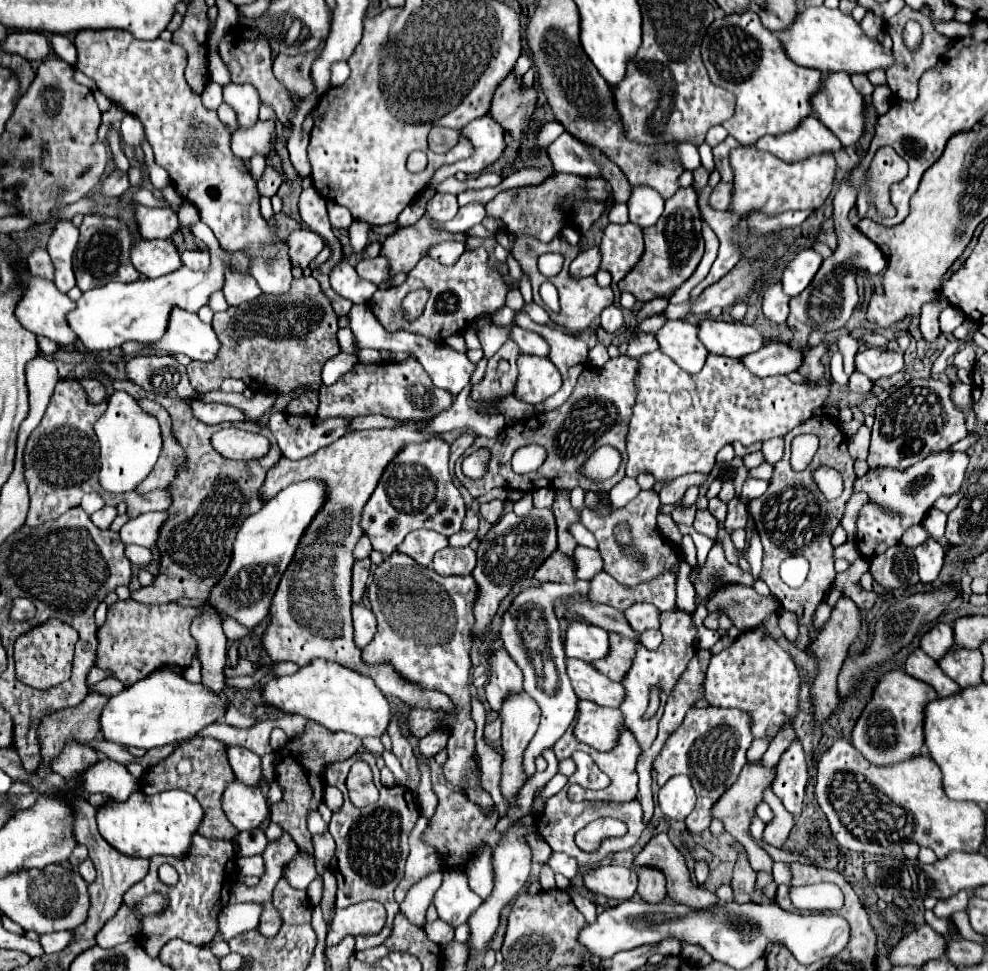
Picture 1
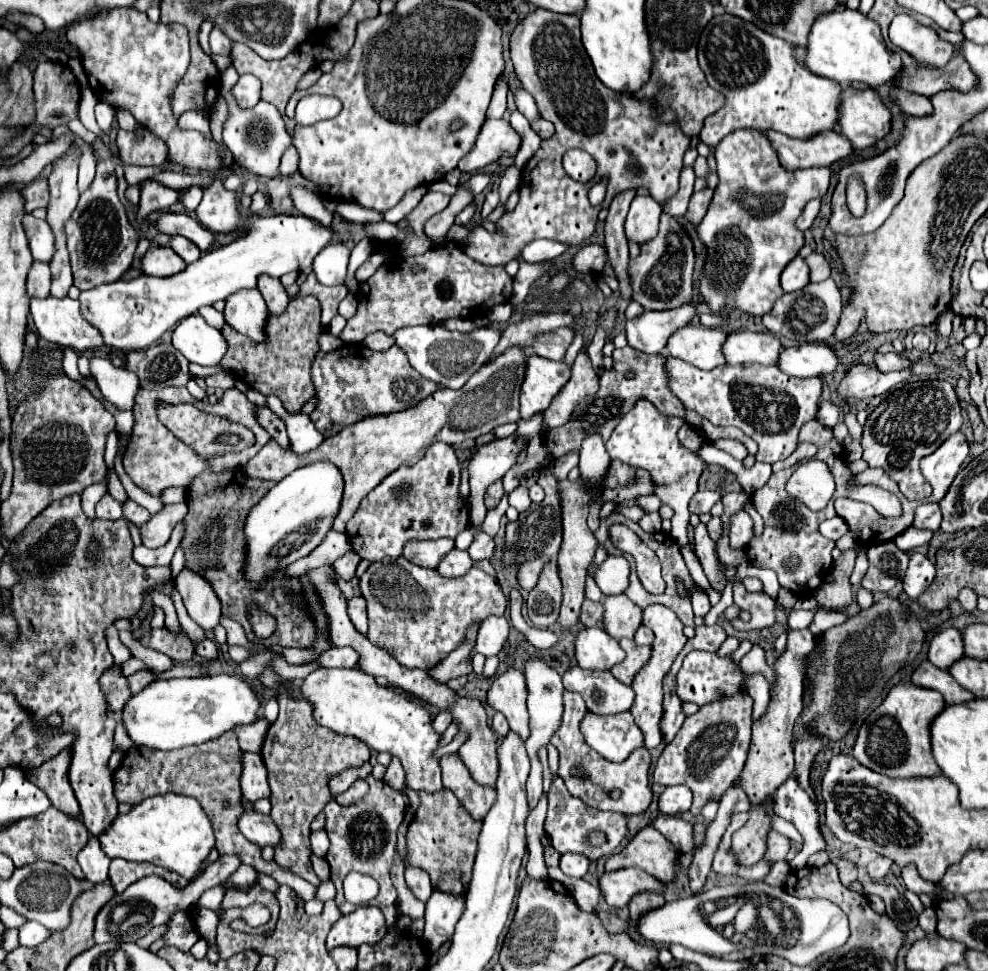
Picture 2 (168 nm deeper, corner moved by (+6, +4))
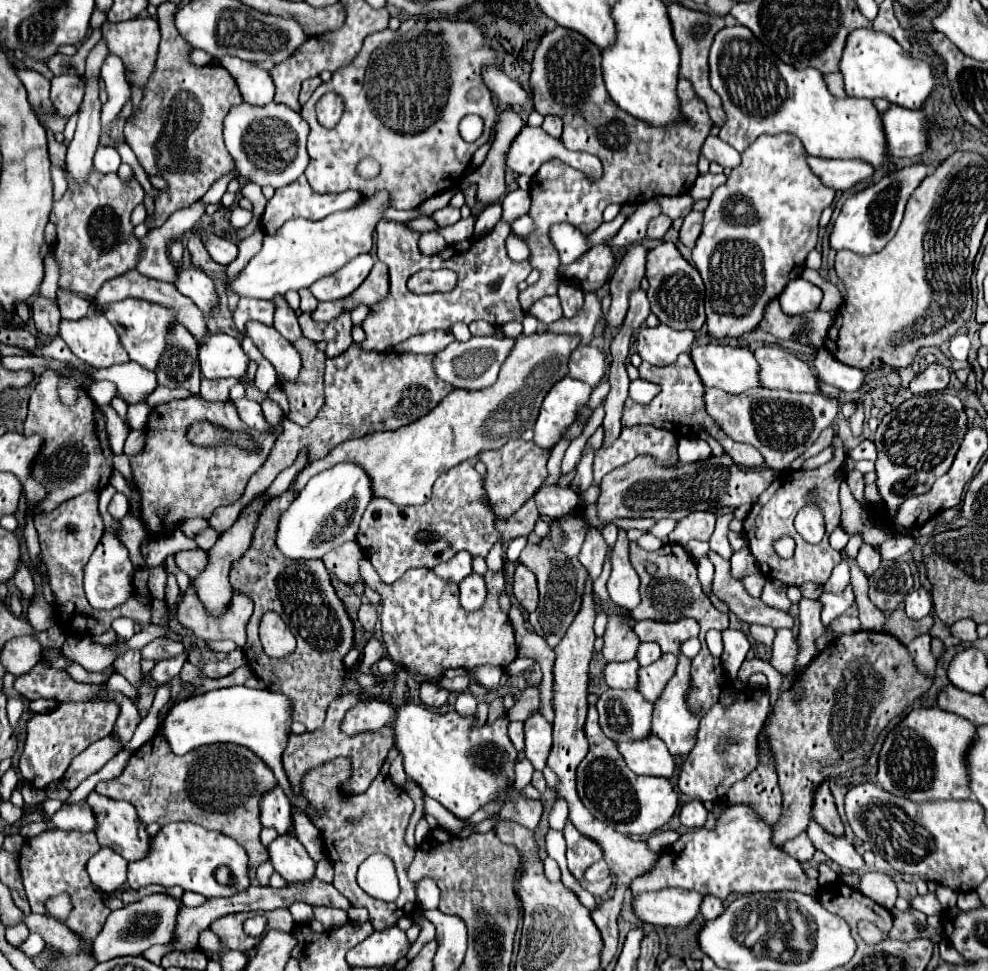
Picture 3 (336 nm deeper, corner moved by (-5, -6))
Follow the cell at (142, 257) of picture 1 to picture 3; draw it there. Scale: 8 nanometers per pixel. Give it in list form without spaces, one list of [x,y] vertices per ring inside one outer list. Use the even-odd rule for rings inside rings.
[[[180,268],[176,272],[174,286],[176,290],[180,290],[180,294],[188,296],[202,312],[210,312],[218,302],[212,278],[208,278],[208,274],[200,268]]]

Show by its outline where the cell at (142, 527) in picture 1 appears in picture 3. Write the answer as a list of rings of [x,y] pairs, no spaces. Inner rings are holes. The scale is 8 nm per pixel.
[[[194,550],[194,552],[176,552],[174,554],[176,566],[186,572],[190,578],[194,578],[200,570],[206,566],[206,552],[204,550]]]

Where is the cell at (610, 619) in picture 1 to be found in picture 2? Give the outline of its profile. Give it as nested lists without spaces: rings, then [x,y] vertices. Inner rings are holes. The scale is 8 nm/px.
[[[549,560],[543,566],[537,586],[527,594],[525,606],[527,616],[535,626],[547,628],[557,622],[561,606],[561,580],[555,560]]]

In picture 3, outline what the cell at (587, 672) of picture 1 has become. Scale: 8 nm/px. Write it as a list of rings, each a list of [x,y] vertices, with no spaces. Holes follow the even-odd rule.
[[[608,688],[596,702],[602,732],[614,740],[638,740],[650,732],[652,704],[638,690]]]

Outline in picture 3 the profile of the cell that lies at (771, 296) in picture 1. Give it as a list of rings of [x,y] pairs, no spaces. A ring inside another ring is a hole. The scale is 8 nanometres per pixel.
[[[762,134],[742,152],[742,164],[736,166],[726,184],[712,194],[704,210],[702,234],[692,250],[694,266],[706,284],[706,328],[712,338],[720,342],[740,338],[740,334],[760,326],[764,306],[768,306],[772,298],[778,298],[792,278],[802,274],[808,252],[816,248],[820,214],[832,204],[834,196],[836,190],[824,186],[804,164],[804,148],[792,134]]]

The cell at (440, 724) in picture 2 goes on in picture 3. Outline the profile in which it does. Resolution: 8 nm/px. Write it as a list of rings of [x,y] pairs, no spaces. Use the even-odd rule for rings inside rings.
[[[462,692],[462,694],[458,696],[454,708],[456,708],[456,712],[458,712],[460,716],[470,718],[470,716],[476,714],[476,700],[474,700],[474,696],[472,696],[470,692]]]

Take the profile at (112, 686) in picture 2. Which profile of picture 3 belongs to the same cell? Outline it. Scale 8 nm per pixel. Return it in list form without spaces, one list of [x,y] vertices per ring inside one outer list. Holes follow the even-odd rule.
[[[128,650],[120,658],[116,658],[114,668],[136,688],[136,692],[142,686],[142,672],[140,672],[140,650]]]

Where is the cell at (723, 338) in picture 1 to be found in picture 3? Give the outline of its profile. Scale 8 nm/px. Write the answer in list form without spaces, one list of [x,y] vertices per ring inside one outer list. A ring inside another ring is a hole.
[[[758,346],[754,358],[760,366],[760,384],[764,388],[792,390],[792,392],[816,392],[818,382],[810,366],[794,352],[782,346]]]

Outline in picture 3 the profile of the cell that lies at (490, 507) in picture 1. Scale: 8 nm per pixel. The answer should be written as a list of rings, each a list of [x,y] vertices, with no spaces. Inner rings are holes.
[[[508,440],[504,448],[500,450],[484,450],[480,452],[480,460],[486,464],[486,480],[484,488],[490,498],[492,510],[500,518],[512,516],[544,482],[546,478],[546,462],[548,462],[548,452],[538,448],[534,442],[524,442],[524,440]]]

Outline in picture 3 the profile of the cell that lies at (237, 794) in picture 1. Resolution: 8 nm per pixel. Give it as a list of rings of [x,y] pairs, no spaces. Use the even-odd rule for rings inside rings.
[[[288,834],[278,836],[270,846],[268,846],[268,854],[270,854],[270,862],[274,866],[274,870],[286,880],[286,882],[302,882],[302,880],[310,880],[314,876],[316,864],[312,862],[312,858],[308,856],[306,848]]]

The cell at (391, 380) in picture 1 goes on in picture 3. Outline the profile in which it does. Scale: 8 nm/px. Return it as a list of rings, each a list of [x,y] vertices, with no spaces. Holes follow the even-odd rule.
[[[350,346],[344,354],[326,360],[326,374],[324,374],[324,394],[326,402],[318,416],[308,426],[298,426],[296,422],[284,420],[284,430],[278,436],[268,460],[264,466],[250,478],[246,492],[232,504],[220,506],[220,510],[212,512],[208,520],[210,526],[216,530],[228,530],[242,508],[258,494],[262,494],[274,478],[298,456],[302,446],[310,446],[310,460],[324,458],[332,448],[340,442],[350,438],[366,436],[370,432],[380,430],[396,430],[402,428],[422,416],[426,416],[432,408],[442,402],[442,398],[452,392],[452,386],[436,378],[432,370],[432,356],[430,354],[396,354],[396,352],[364,352],[356,346]]]

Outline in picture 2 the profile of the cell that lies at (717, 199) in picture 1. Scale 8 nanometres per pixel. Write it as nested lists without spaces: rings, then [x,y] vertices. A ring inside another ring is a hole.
[[[703,188],[703,190],[695,192],[695,194],[691,196],[691,202],[689,202],[689,208],[687,208],[685,220],[689,220],[691,224],[695,224],[695,226],[697,226],[697,224],[703,220],[703,216],[705,216],[707,208],[709,208],[707,204],[709,204],[711,196],[713,196],[713,192],[711,192],[709,188]]]

